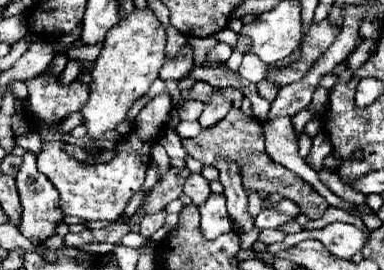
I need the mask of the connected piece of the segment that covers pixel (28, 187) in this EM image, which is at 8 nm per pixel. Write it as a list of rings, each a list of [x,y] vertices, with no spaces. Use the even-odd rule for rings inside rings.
[[[26,151],[22,157],[22,167],[16,175],[16,187],[18,187],[18,195],[22,201],[22,223],[20,223],[20,233],[24,237],[28,237],[32,243],[40,243],[46,237],[54,235],[54,227],[58,221],[62,221],[64,213],[58,207],[58,191],[56,187],[50,183],[50,179],[38,171],[36,167],[36,153]]]

